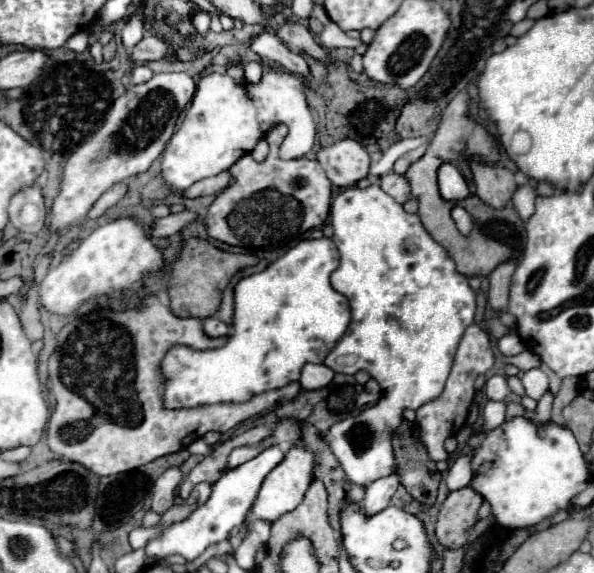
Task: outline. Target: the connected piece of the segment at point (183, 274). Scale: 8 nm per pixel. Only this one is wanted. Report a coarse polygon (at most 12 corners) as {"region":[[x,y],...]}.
{"region":[[204,239],[182,243],[170,309],[212,317],[230,279],[258,257]]}

